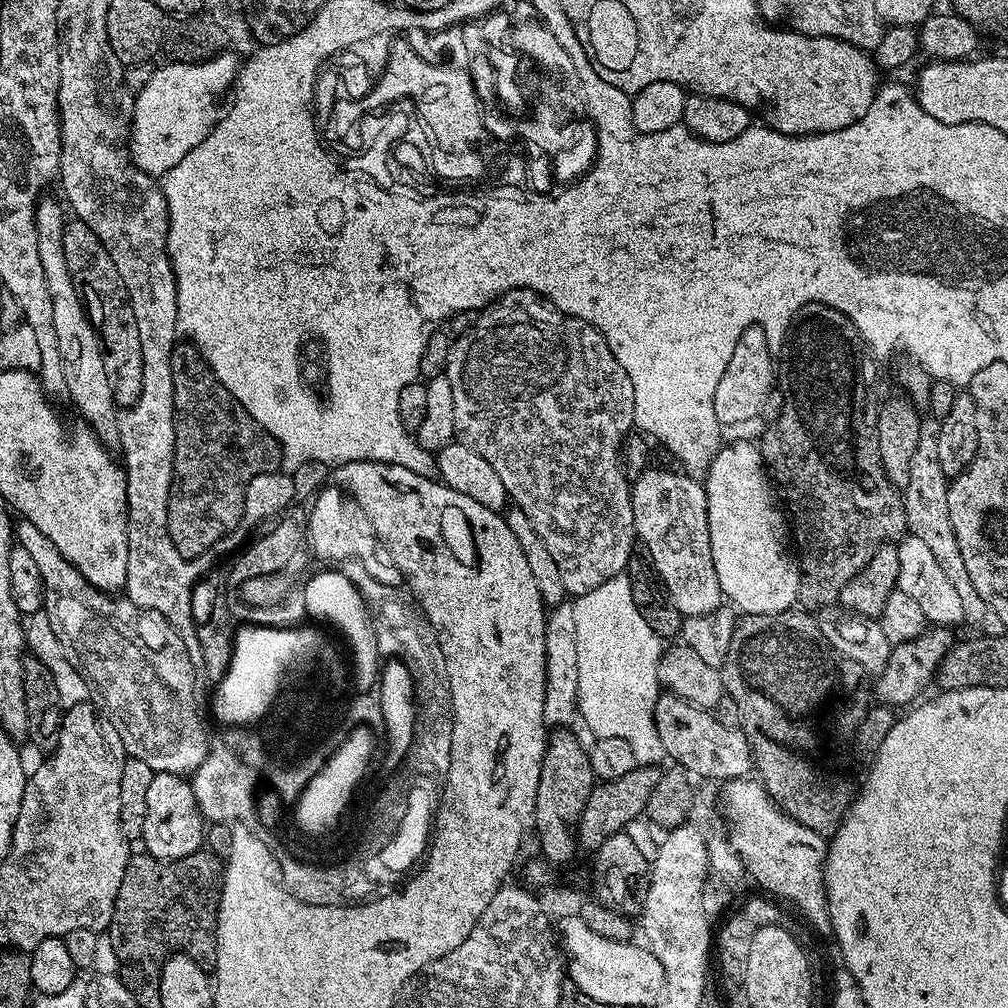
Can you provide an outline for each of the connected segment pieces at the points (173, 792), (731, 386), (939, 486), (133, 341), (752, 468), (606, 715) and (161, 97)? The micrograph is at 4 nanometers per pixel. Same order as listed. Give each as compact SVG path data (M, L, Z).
M175 772L155 773L150 782L150 791L146 794L146 826L142 837L143 851L156 860L170 861L186 858L201 851L206 840L206 821L200 814L200 808L194 798L191 783L183 775Z
M759 326L747 328L740 336L734 354L729 358L726 374L722 374L722 382L714 390L714 414L718 414L718 422L722 426L735 426L746 422L746 418L760 415L762 402L766 402L766 394L774 387L778 376L778 368L774 363L774 352L768 349L769 337Z
M921 434L910 462L910 482L906 482L902 490L908 532L926 542L938 566L942 566L946 578L950 578L958 599L962 601L962 614L967 627L976 628L972 630L982 636L1005 635L1002 618L998 618L998 614L990 610L986 598L982 598L982 594L974 590L974 582L970 582L970 574L966 574L966 562L962 562L962 550L958 550L958 538L954 538L954 528L950 526L950 512L946 506L949 483L950 477L942 470L942 462L938 462L938 442L935 435Z
M75 218L65 223L62 250L66 254L66 266L70 266L70 274L74 278L80 301L96 331L102 367L110 381L110 394L121 409L134 406L134 402L138 402L142 394L142 338L138 338L134 306L130 306L130 294L118 274L118 266L114 266L110 250L102 246L102 238L98 238L98 234L90 230L90 226Z
M743 438L733 441L717 451L708 477L702 481L720 591L749 616L787 612L800 595L800 566L790 551L790 528L759 447Z
M626 574L615 576L606 582L602 582L602 586L594 586L594 590L590 590L590 594L582 594L575 597L574 619L578 630L578 694L576 695L576 706L579 714L586 718L587 725L590 726L597 738L622 738L622 742L626 742L626 746L630 746L630 750L634 750L634 758L637 765L659 765L661 763L659 760L663 761L665 755L662 738L658 738L658 730L654 722L654 706L656 705L656 699L662 694L660 679L658 678L658 666L662 655L662 647L660 648L662 637L654 630L650 630L646 618L640 612L640 607L634 602L630 578Z
M231 50L200 63L165 63L161 68L157 67L150 82L135 93L132 126L126 141L132 163L153 178L163 178L211 134L222 112L220 95L233 87L242 67L241 57L236 57Z

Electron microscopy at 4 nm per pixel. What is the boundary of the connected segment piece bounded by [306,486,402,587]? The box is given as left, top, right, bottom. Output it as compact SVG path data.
M324 486L315 493L312 502L312 508L310 506L307 513L306 544L309 549L312 547L312 552L318 559L330 562L353 560L370 573L374 582L382 582L382 586L401 587L400 571L392 565L391 560L382 555L380 542L376 539L376 531L372 529L370 518L366 518L355 500L335 486Z

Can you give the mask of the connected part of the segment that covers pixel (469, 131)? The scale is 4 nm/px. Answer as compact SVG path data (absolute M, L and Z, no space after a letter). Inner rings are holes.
M454 48L454 62L426 62L420 58L417 59L417 64L408 64L405 68L400 68L398 61L389 59L386 64L387 99L415 98L419 100L424 119L435 126L440 126L435 129L434 136L435 139L439 139L439 147L445 150L460 150L460 148L468 148L474 140L482 142L486 138L494 138L497 133L485 130L478 118L478 110L472 108L476 102L474 102L474 96L470 94L470 89L482 80L482 76L472 72L472 64L474 64L474 54L460 54L458 48ZM442 88L446 88L446 98L442 98L444 96ZM454 92L456 92L456 100L452 100Z

